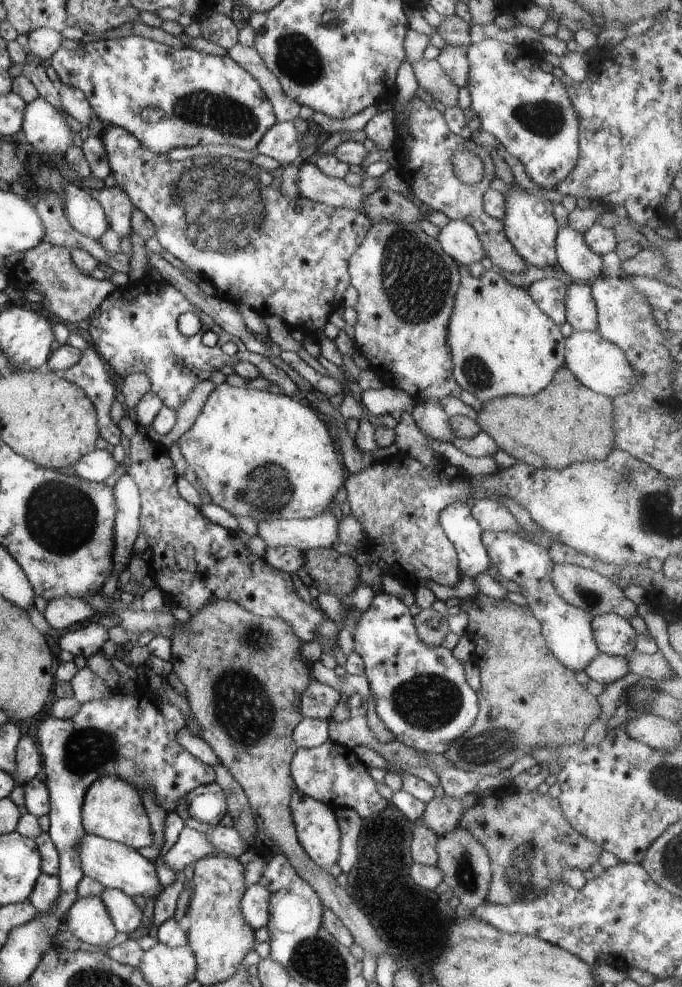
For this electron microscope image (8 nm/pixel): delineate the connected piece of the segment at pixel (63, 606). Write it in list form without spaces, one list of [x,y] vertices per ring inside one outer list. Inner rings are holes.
[[[62,596],[62,598],[48,600],[43,616],[46,618],[46,622],[58,630],[58,634],[60,634],[74,624],[80,624],[80,622],[94,618],[96,612],[98,610],[94,606],[90,606],[88,602],[84,602],[82,599]]]

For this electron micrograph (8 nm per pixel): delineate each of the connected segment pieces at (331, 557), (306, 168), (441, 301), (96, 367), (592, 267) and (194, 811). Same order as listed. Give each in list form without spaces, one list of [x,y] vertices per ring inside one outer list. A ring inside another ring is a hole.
[[[312,548],[302,552],[302,556],[304,556],[304,565],[308,567],[306,572],[310,574],[314,586],[319,592],[334,594],[334,596],[338,596],[338,599],[344,600],[346,596],[350,596],[350,592],[356,590],[359,565],[352,556],[339,554],[331,548]]]
[[[313,160],[302,162],[298,176],[298,193],[314,203],[345,207],[360,213],[362,202],[370,196],[362,186],[351,186],[344,179],[326,176]]]
[[[376,222],[371,224],[370,231],[362,244],[354,250],[354,254],[348,258],[348,272],[351,279],[351,286],[358,291],[358,302],[354,304],[354,310],[358,315],[356,325],[350,330],[351,337],[356,349],[356,353],[362,355],[368,362],[369,369],[374,371],[376,377],[385,385],[385,387],[396,388],[406,392],[414,401],[418,402],[424,398],[434,398],[438,401],[447,397],[459,398],[463,389],[454,380],[453,363],[448,347],[448,322],[454,312],[454,296],[460,286],[460,272],[457,263],[444,253],[440,242],[430,237],[417,224],[396,224],[396,222]]]
[[[94,346],[84,350],[79,362],[61,374],[68,382],[82,388],[92,402],[97,414],[99,435],[114,447],[120,444],[122,432],[111,417],[112,404],[117,399],[118,390],[110,374],[110,367],[99,356]]]
[[[569,224],[559,228],[556,248],[558,263],[569,280],[591,284],[603,275],[603,257],[594,252],[586,242],[584,235],[576,232]]]
[[[216,781],[198,786],[186,796],[190,818],[210,825],[218,825],[227,814],[226,794]]]

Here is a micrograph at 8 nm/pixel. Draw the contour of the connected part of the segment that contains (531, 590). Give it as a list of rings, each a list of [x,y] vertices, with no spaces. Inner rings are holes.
[[[486,530],[482,534],[482,543],[486,546],[492,564],[498,568],[501,579],[516,582],[522,587],[526,597],[526,606],[541,622],[542,632],[550,652],[566,667],[575,673],[581,673],[586,665],[600,653],[591,627],[591,616],[581,608],[568,604],[549,579],[553,560],[546,549],[524,539],[512,530],[497,532]]]

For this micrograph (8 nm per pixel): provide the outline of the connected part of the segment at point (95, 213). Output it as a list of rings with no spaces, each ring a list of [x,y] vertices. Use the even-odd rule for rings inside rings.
[[[66,183],[66,188],[62,188],[60,200],[64,206],[64,215],[68,216],[72,227],[80,234],[92,240],[100,240],[110,228],[101,204],[82,188]]]

